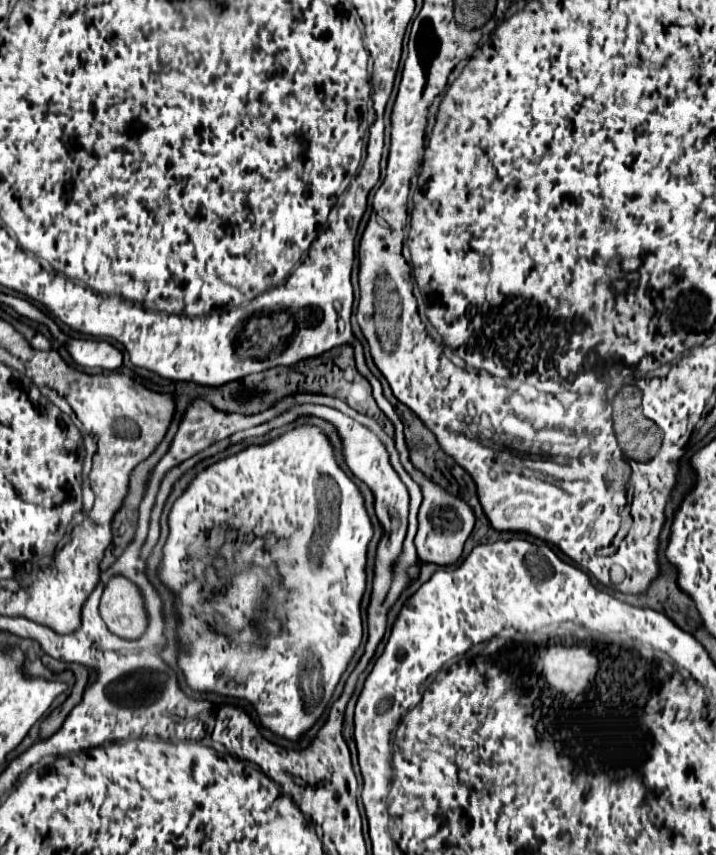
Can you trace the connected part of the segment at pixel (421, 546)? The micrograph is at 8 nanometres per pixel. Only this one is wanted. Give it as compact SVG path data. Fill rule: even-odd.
M422 478L422 494L426 498L426 504L420 506L418 512L418 534L416 534L416 548L420 562L434 562L440 566L454 564L464 548L466 538L470 536L474 528L474 512L462 498L454 498L454 494L446 494L436 482L430 482L430 478Z

